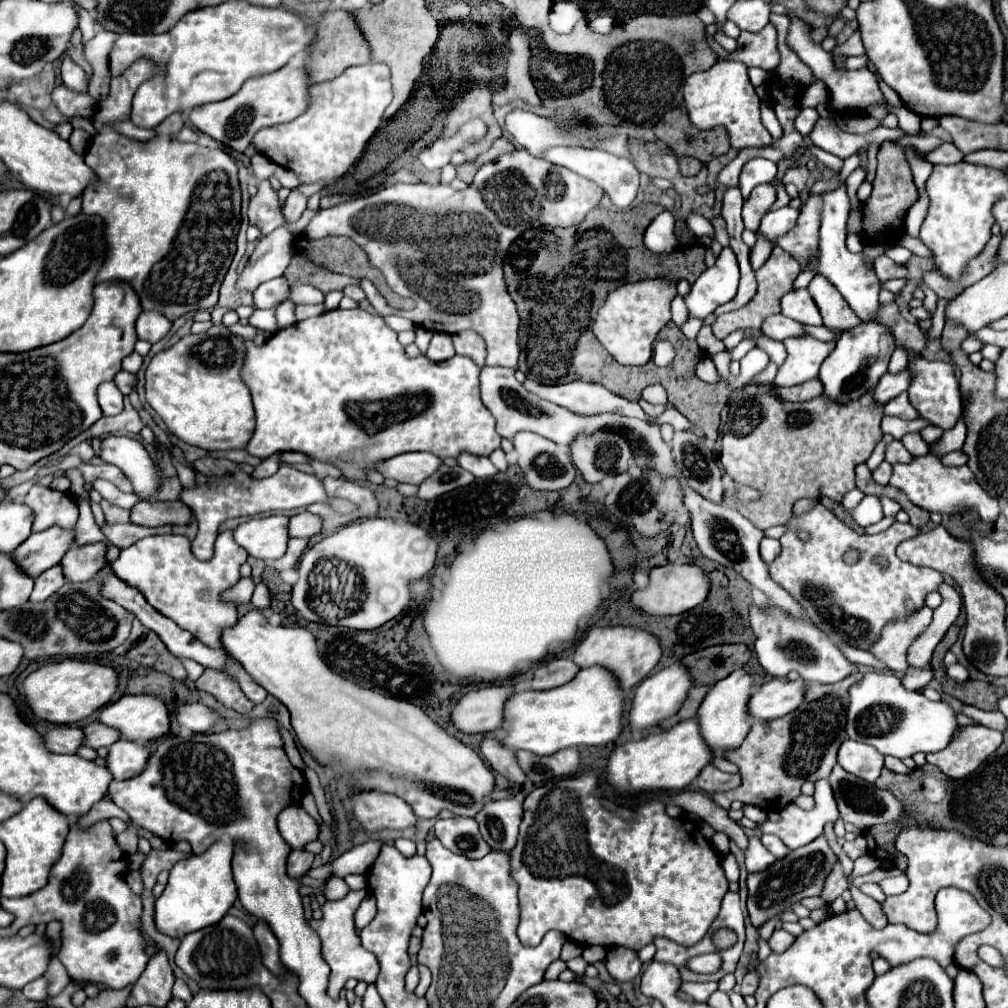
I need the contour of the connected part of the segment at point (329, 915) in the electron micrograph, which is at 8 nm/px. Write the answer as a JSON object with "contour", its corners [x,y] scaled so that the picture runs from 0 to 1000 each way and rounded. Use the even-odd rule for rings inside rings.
{"contour":[[[356,882],[356,884],[346,884],[344,890],[336,892],[336,894],[322,894],[322,898],[318,900],[320,904],[320,912],[318,914],[307,914],[307,918],[316,926],[318,936],[320,936],[320,951],[326,955],[328,959],[328,969],[326,969],[326,985],[328,989],[336,989],[336,983],[342,979],[344,971],[358,971],[362,975],[370,975],[376,967],[376,953],[370,945],[362,943],[358,938],[358,932],[354,928],[352,916],[350,916],[350,908],[356,900],[356,896],[362,892],[364,882]]]}

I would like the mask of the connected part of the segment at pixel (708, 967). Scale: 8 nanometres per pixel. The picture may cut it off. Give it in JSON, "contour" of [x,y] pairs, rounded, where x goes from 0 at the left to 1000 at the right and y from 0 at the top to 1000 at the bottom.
{"contour":[[[703,945],[688,949],[683,953],[683,960],[691,965],[704,966],[710,964],[715,958],[712,945]]]}

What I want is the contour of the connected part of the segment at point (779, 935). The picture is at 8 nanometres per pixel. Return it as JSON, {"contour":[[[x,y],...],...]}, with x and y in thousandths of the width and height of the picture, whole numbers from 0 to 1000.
{"contour":[[[769,922],[763,932],[763,938],[769,945],[777,945],[777,943],[781,943],[781,939],[787,938],[787,934],[789,934],[789,930],[785,926],[781,926],[779,922]]]}

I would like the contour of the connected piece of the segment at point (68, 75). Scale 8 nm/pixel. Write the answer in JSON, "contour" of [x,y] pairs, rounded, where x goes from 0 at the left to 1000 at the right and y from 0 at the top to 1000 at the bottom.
{"contour":[[[64,55],[64,59],[63,59],[63,64],[61,64],[61,78],[63,78],[64,84],[70,84],[70,88],[86,90],[82,66],[78,66],[68,55]]]}

